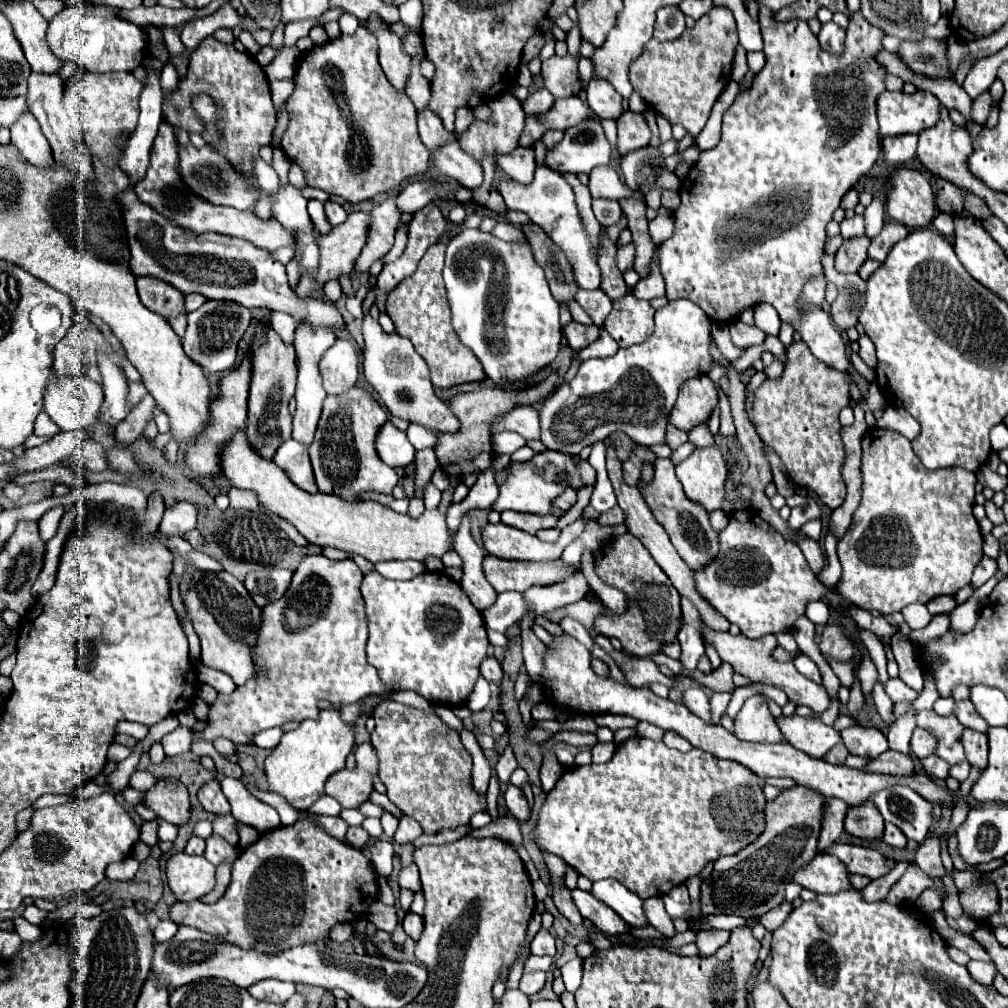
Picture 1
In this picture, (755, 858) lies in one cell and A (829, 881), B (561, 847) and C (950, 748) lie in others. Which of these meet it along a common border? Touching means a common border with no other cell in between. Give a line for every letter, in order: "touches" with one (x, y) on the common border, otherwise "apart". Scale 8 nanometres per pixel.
A: touches (803, 867)
B: touches (753, 841)
C: apart

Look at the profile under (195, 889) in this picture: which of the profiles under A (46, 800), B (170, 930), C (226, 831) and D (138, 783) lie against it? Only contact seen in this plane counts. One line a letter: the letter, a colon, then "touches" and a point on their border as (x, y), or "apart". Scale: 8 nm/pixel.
A: apart
B: apart
C: apart
D: apart

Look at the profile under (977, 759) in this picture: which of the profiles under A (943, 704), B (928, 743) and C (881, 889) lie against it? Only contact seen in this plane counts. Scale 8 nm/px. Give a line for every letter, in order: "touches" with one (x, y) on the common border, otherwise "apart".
A: apart
B: apart
C: apart

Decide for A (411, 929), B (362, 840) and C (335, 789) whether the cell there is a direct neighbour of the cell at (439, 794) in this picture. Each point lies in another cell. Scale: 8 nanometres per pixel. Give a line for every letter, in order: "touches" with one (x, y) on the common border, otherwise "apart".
A: apart
B: apart
C: touches (376, 755)

